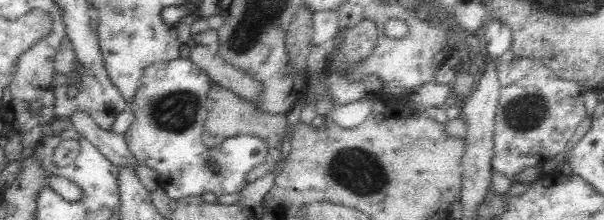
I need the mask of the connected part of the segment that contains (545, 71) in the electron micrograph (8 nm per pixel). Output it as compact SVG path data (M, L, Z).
M515 56L512 61L500 62L497 76L501 88L492 131L493 169L512 179L528 167L536 167L559 153L566 154L566 144L587 116L585 89L576 82L556 77L539 59L529 57Z

